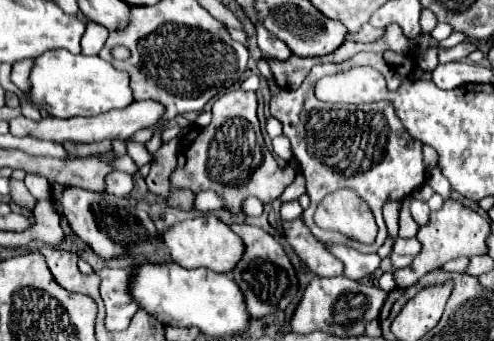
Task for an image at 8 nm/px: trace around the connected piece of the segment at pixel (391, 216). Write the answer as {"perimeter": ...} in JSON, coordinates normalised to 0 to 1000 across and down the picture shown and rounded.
{"perimeter":[[[787,589],[787,595],[775,607],[775,636],[779,636],[779,654],[783,654],[783,672],[787,672],[787,689],[791,689],[791,695],[804,695],[808,613],[812,613],[812,595],[808,595],[808,589]]]}

